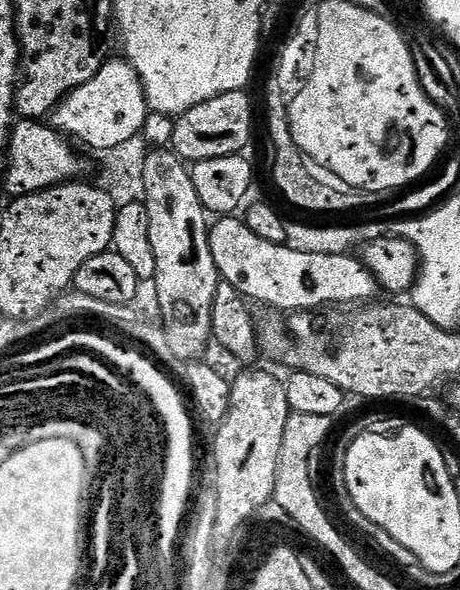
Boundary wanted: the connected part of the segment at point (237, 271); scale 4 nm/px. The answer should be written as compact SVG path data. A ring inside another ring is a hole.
M224 215L219 218L220 221L211 226L209 232L209 243L210 249L214 255L214 261L217 263L217 269L220 272L221 278L228 281L231 285L234 286L238 291L242 291L244 296L251 299L253 302L261 301L264 305L273 305L276 309L292 309L291 311L316 311L312 309L323 310L325 307L323 305L328 305L331 301L356 301L352 303L368 303L373 300L372 297L375 295L376 291L378 292L378 282L375 277L373 277L371 270L364 265L363 260L359 256L344 254L302 254L301 252L292 251L290 247L286 244L276 245L274 242L267 242L266 239L262 239L258 235L254 235L254 231L250 231L250 227L243 220L239 221L239 216L236 215Z

